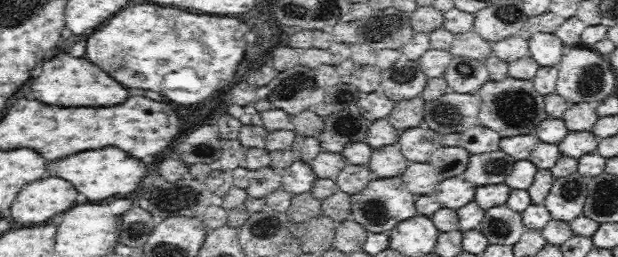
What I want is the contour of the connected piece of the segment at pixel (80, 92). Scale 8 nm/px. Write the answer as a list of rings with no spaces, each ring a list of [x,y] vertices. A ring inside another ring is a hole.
[[[59,53],[51,61],[43,63],[41,75],[33,81],[33,93],[35,99],[61,107],[111,107],[129,97],[129,91],[121,83],[111,79],[87,57],[71,57],[67,53]]]

